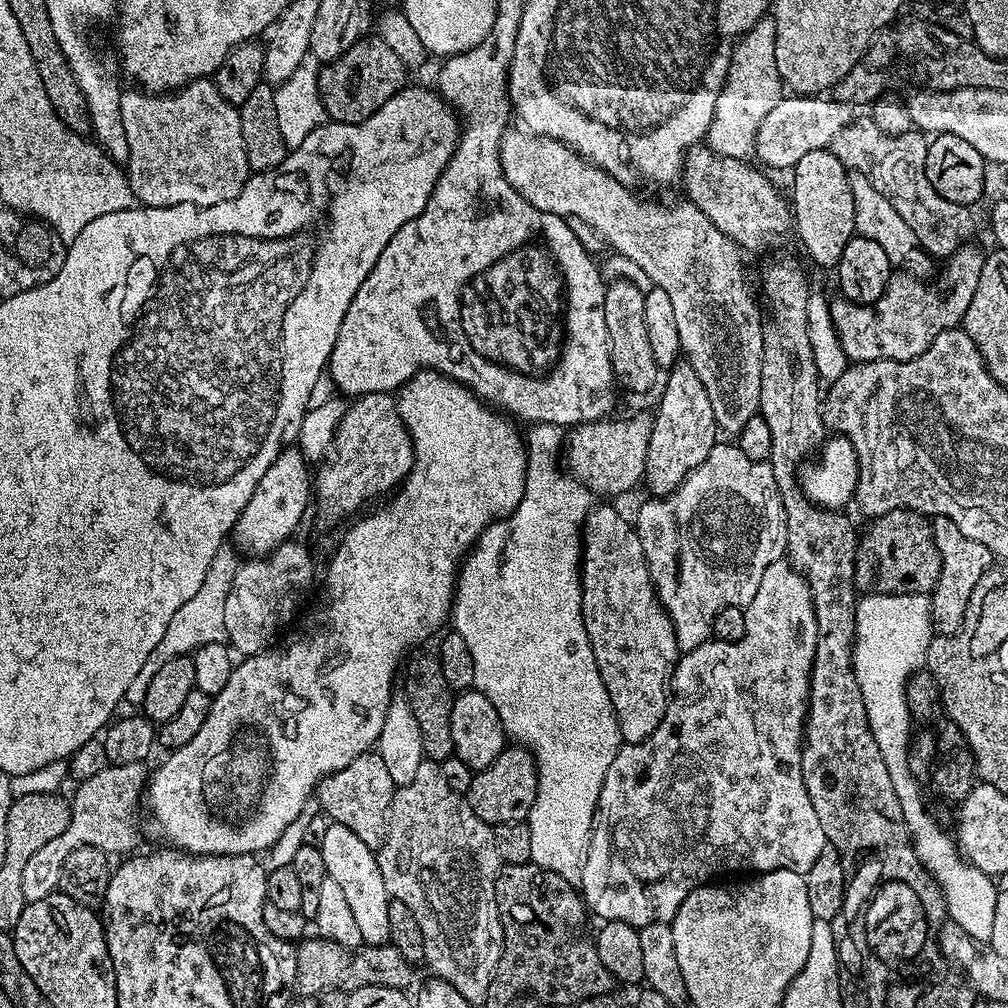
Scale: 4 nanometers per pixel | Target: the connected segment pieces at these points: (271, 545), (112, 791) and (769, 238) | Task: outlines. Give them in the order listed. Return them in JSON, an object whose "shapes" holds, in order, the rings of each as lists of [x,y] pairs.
{"shapes":[[[[289,446],[280,451],[274,462],[270,462],[270,470],[266,470],[266,474],[258,478],[258,486],[254,486],[254,494],[250,494],[246,510],[242,510],[238,522],[232,528],[231,539],[241,553],[248,552],[244,554],[251,554],[253,557],[273,552],[279,544],[285,544],[297,535],[296,527],[307,508],[309,511],[310,464],[299,447]]],[[[147,763],[131,764],[130,766],[108,764],[92,778],[87,778],[75,785],[76,793],[70,796],[72,813],[66,830],[62,830],[62,834],[58,834],[58,838],[50,838],[50,842],[46,842],[46,846],[42,846],[42,850],[38,850],[38,854],[34,854],[34,858],[30,858],[30,862],[26,862],[26,870],[22,870],[22,894],[25,901],[38,902],[59,889],[62,862],[66,862],[66,858],[70,858],[70,854],[74,850],[78,850],[78,846],[83,844],[94,846],[109,854],[115,854],[115,852],[128,854],[135,849],[132,847],[140,840],[140,832],[136,829],[136,807],[139,804],[141,807],[142,793],[150,779],[150,768],[148,767]]],[[[707,146],[690,148],[684,157],[682,185],[688,195],[685,197],[745,253],[768,252],[778,247],[794,228],[794,217],[785,193],[783,196],[763,176],[765,173],[756,168],[751,168],[745,159],[723,156]]]]}

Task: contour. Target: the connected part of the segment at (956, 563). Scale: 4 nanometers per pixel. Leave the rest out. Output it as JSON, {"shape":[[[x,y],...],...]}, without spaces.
{"shape":[[[933,516],[931,522],[934,530],[934,542],[938,542],[938,554],[942,558],[942,574],[938,578],[936,587],[930,593],[932,626],[941,637],[947,638],[959,632],[963,626],[964,615],[970,606],[970,594],[974,594],[974,586],[978,586],[978,578],[982,578],[982,574],[986,574],[986,570],[992,567],[994,557],[990,550],[986,550],[986,546],[982,546],[982,542],[974,542],[974,538],[966,538],[966,534],[962,534],[962,530],[958,530],[958,526],[954,526],[954,522],[950,518]]]}

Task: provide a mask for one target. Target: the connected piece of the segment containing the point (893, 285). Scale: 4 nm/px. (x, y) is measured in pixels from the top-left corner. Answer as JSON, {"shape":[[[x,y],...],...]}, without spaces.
{"shape":[[[973,246],[960,248],[955,254],[947,257],[944,273],[937,284],[923,284],[916,276],[907,276],[904,270],[893,271],[890,282],[877,304],[853,304],[851,300],[836,298],[831,301],[833,325],[842,344],[842,350],[849,361],[865,364],[875,360],[913,360],[920,356],[946,330],[963,325],[966,310],[974,299],[974,290],[978,290],[978,278],[982,278],[982,266],[985,253]]]}

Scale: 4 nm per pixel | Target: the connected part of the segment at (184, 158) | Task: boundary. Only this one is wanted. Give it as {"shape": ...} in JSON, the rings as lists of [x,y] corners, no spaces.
{"shape":[[[215,79],[191,80],[183,88],[163,94],[153,94],[147,90],[135,91],[124,90],[120,93],[122,126],[126,129],[126,146],[130,146],[126,175],[135,199],[146,208],[165,208],[179,204],[205,208],[234,199],[248,181],[250,169],[246,146],[242,142],[240,109],[218,94]]]}

